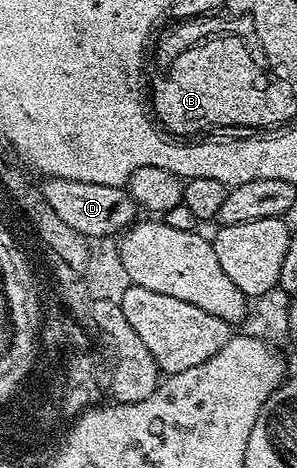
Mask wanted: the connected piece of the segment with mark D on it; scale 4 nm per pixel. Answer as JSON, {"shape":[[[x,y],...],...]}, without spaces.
{"shape":[[[44,178],[41,183],[41,194],[44,201],[51,206],[53,213],[65,221],[65,225],[77,229],[77,233],[90,238],[122,236],[128,227],[136,222],[141,208],[130,192],[123,187],[93,185],[89,181],[69,181],[68,179]]]}

